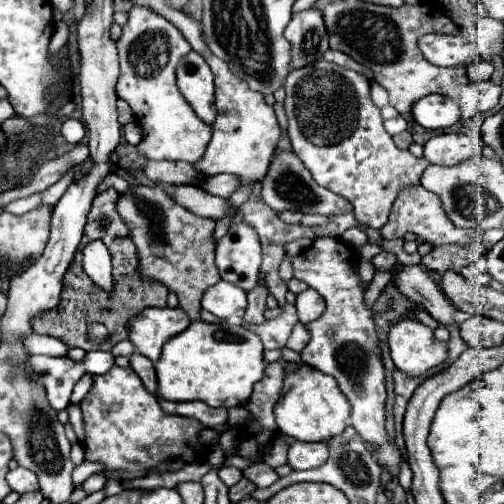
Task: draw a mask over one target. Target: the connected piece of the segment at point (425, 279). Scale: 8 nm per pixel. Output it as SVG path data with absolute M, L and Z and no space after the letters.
M402 265L396 271L396 285L406 297L420 303L440 325L450 327L456 323L456 305L452 305L446 293L424 273L422 265Z

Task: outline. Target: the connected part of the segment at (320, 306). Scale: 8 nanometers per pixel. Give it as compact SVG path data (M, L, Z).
M306 289L298 295L296 299L296 311L298 311L298 319L302 323L310 323L314 319L318 319L322 313L324 313L326 305L324 305L324 299L320 297L318 291L314 289Z

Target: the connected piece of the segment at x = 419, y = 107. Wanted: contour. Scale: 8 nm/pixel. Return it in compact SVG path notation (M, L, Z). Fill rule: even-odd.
M426 95L412 103L410 115L424 129L446 129L460 119L460 109L444 95Z

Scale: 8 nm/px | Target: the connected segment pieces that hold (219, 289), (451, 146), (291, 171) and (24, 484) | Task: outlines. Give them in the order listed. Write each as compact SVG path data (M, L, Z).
M218 281L210 289L206 289L202 297L202 307L220 319L240 319L246 309L246 293L242 289L236 289L236 285Z
M442 133L424 145L424 157L434 165L458 165L476 153L474 141L462 133Z
M276 153L274 161L268 167L266 177L262 179L262 197L264 201L276 209L276 211L302 211L312 213L312 215L340 215L340 213L350 213L352 205L344 201L344 197L316 185L312 181L312 175L304 165L300 165L300 159L294 153Z
M16 467L14 471L10 471L6 475L6 481L8 481L10 489L16 491L16 493L20 493L20 495L28 493L28 491L38 491L38 479L36 479L36 475L32 471L24 469L24 467Z

